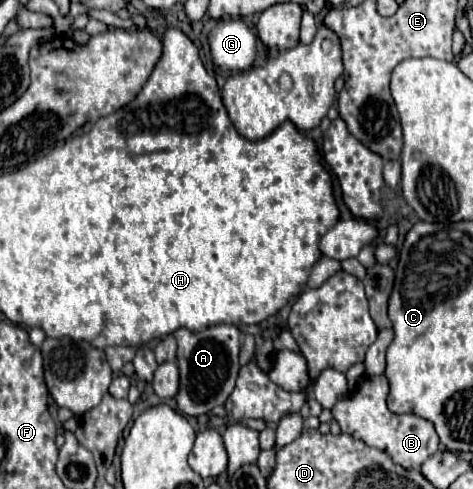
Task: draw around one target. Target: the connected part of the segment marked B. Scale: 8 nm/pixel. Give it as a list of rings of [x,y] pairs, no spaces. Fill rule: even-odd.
[[[384,375],[378,377],[366,377],[360,387],[346,397],[342,397],[332,407],[332,417],[338,421],[342,433],[348,433],[360,441],[364,441],[370,447],[378,447],[380,451],[388,453],[388,457],[404,467],[404,469],[420,469],[420,465],[432,457],[438,447],[438,435],[434,433],[434,427],[430,421],[422,421],[422,417],[410,415],[394,415],[386,407],[386,395],[388,395],[388,381]]]

